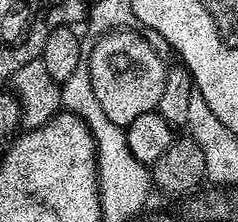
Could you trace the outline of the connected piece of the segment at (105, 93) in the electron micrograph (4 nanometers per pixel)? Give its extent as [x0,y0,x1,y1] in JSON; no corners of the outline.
[88,28,168,126]

